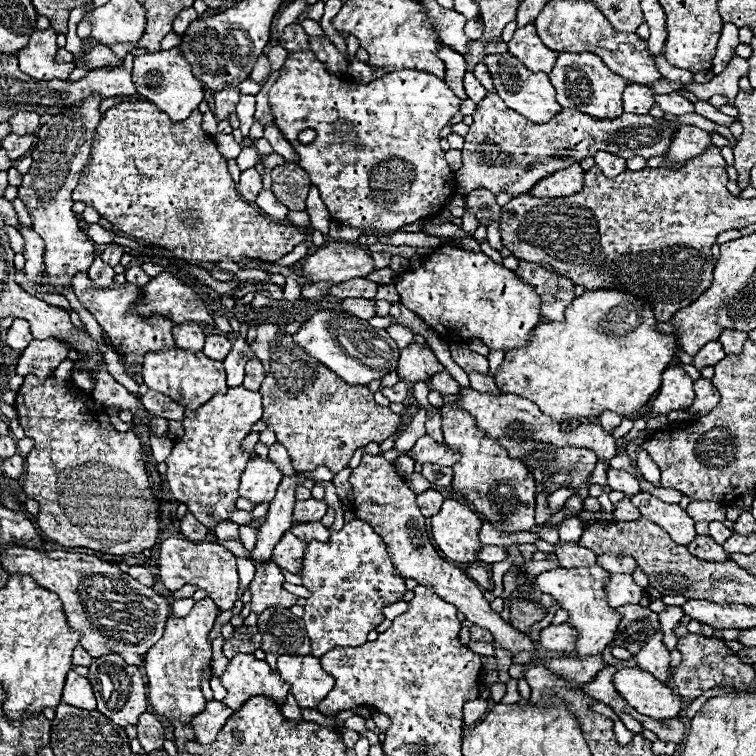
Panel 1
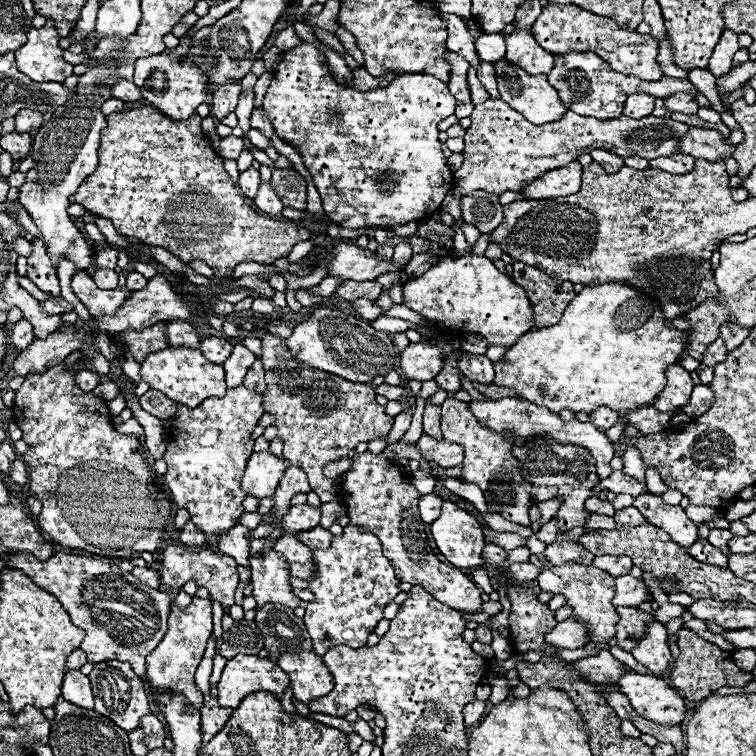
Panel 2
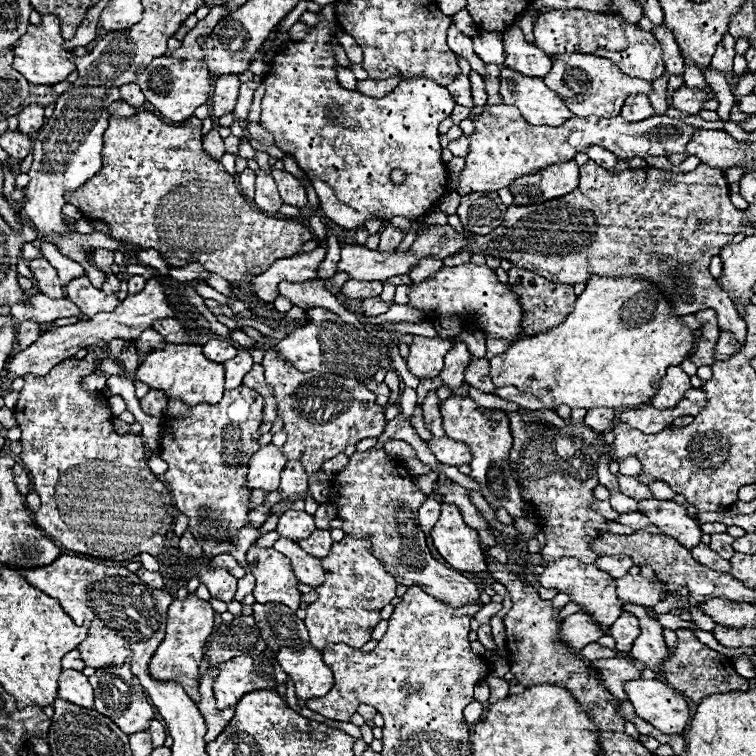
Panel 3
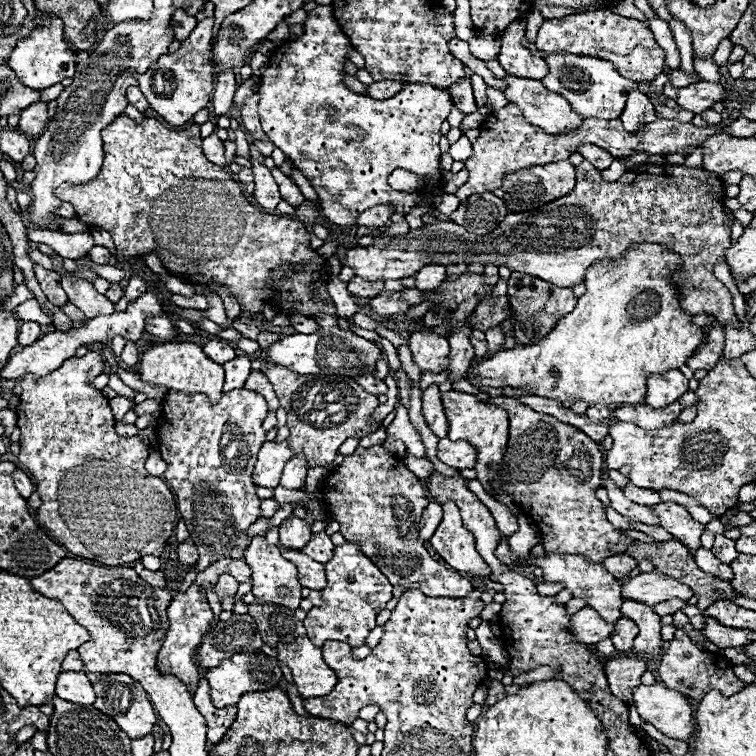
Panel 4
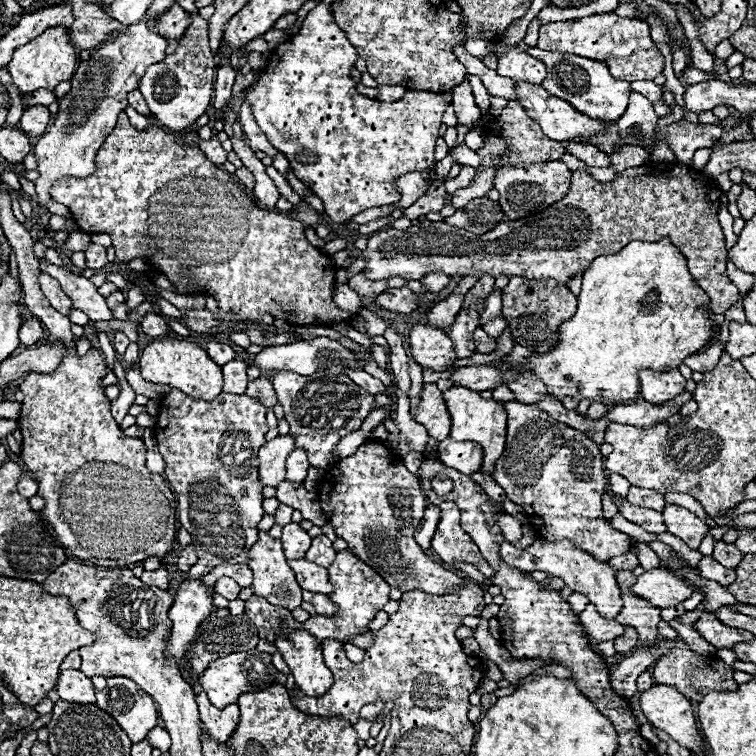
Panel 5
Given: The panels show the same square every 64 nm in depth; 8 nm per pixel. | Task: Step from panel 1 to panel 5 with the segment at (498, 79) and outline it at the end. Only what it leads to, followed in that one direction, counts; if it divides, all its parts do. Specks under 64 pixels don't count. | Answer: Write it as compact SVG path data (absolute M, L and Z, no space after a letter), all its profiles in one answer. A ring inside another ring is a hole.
M516 82L516 90L520 96L520 104L522 108L528 112L528 116L532 120L536 120L544 134L554 140L554 142L570 142L576 140L580 144L588 144L586 138L592 138L594 134L600 134L602 130L606 130L606 122L602 120L594 120L594 118L586 118L586 114L574 110L566 100L560 100L552 94L548 94L540 84L528 84L528 82Z

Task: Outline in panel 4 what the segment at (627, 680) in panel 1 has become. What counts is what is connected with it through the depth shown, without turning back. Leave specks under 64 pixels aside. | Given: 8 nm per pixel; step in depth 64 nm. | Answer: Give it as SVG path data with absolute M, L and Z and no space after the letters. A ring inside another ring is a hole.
M660 682L650 686L640 684L634 688L634 704L638 714L652 726L656 726L662 734L692 742L694 736L694 722L692 722L692 708L684 694L678 690L666 688Z

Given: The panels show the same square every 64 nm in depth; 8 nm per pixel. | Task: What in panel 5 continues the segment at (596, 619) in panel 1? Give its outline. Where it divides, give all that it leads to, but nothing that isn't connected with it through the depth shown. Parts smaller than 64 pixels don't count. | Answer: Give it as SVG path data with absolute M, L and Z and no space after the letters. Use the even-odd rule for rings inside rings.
M536 538L526 550L514 550L514 554L504 554L502 546L502 558L514 568L520 568L524 572L548 572L552 578L562 578L566 586L570 586L574 592L580 592L590 598L592 604L596 604L598 612L604 618L614 618L618 610L622 608L620 588L616 584L616 572L608 566L608 562L596 560L594 556L586 554L584 550L578 550L572 542L558 540L558 542L546 542L544 538Z

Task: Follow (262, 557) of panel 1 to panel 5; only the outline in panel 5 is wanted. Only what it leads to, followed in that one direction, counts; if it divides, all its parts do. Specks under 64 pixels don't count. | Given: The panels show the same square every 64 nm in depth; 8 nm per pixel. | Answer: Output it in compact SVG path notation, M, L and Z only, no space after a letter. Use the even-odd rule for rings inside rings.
M302 448L292 450L288 454L288 460L286 460L286 480L302 482L306 478L308 468L310 468L310 464L306 458L306 450L302 450Z

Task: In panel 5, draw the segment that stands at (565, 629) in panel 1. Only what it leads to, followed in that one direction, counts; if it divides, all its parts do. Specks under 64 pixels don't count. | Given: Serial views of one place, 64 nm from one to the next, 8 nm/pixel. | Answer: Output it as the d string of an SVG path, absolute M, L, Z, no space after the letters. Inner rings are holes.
M586 606L584 612L578 614L580 616L580 624L584 628L584 634L586 638L592 642L592 644L598 644L598 642L610 642L618 636L624 634L624 626L614 622L614 620L608 620L608 618L602 618L596 610L596 606Z

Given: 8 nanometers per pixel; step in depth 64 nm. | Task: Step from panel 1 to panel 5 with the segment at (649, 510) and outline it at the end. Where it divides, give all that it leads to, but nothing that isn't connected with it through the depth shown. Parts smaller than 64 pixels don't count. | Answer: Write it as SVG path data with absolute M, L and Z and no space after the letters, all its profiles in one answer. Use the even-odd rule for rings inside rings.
M668 504L662 510L662 514L664 514L664 522L666 522L668 532L678 536L678 538L682 538L694 550L700 546L700 542L704 540L706 532L710 530L704 520L700 520L696 514L688 512L682 506Z

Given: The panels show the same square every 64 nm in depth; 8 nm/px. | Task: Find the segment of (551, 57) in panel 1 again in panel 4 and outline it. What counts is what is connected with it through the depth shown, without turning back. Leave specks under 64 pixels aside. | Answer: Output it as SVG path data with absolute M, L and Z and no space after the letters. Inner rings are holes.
M520 18L518 22L512 22L504 30L504 34L500 36L502 48L500 48L498 62L506 70L506 74L542 80L548 74L548 66L540 56L530 54L530 50L520 44L524 38L524 32L526 32L526 20L524 18Z

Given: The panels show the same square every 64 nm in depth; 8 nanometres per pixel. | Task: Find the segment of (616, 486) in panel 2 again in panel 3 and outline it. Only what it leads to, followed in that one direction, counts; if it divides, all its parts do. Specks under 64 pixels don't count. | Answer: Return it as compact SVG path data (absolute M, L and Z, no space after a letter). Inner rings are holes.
M618 474L618 484L620 484L620 490L622 490L626 496L634 498L636 502L640 502L642 498L654 498L654 494L650 492L650 488L644 486L644 484L640 484L640 482L636 482L632 476L622 476L622 474Z

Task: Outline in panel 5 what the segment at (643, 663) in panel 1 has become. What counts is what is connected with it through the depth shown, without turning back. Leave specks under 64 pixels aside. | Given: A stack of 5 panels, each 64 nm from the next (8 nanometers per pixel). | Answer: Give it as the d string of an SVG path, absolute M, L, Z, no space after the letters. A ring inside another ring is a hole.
M620 570L616 572L616 576L618 576L618 586L622 590L622 600L624 600L624 606L618 612L616 622L636 628L638 648L654 644L658 640L656 638L658 622L662 620L660 608L650 606L650 602L642 602L642 598L634 598L634 594L630 594L630 586L634 586L634 578L636 578L630 570Z

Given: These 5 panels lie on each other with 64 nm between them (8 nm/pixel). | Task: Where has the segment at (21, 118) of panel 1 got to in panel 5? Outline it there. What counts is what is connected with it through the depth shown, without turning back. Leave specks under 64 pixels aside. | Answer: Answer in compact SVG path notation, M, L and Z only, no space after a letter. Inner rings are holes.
M34 106L24 110L22 120L20 120L20 128L28 134L28 136L40 136L46 126L50 124L50 112L46 106Z

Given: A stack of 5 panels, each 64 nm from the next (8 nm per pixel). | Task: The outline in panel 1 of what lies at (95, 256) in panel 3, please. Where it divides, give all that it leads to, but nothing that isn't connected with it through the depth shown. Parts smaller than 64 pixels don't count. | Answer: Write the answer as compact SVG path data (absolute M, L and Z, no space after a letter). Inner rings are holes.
M108 246L102 254L100 254L100 258L106 262L106 264L110 264L110 266L116 266L118 262L120 262L120 258L122 258L122 250L118 248L118 246Z

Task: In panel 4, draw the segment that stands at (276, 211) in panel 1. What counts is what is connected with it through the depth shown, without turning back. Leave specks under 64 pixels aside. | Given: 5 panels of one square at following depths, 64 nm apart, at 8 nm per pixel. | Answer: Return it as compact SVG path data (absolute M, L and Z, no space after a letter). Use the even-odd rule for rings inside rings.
M248 156L248 160L250 160L250 164L252 164L254 182L256 182L256 192L254 192L256 202L258 202L262 208L274 210L274 208L278 206L278 202L280 202L278 184L274 182L274 178L270 176L270 170L268 170L262 162L258 162L258 160L254 160L254 158L250 158L250 156Z

